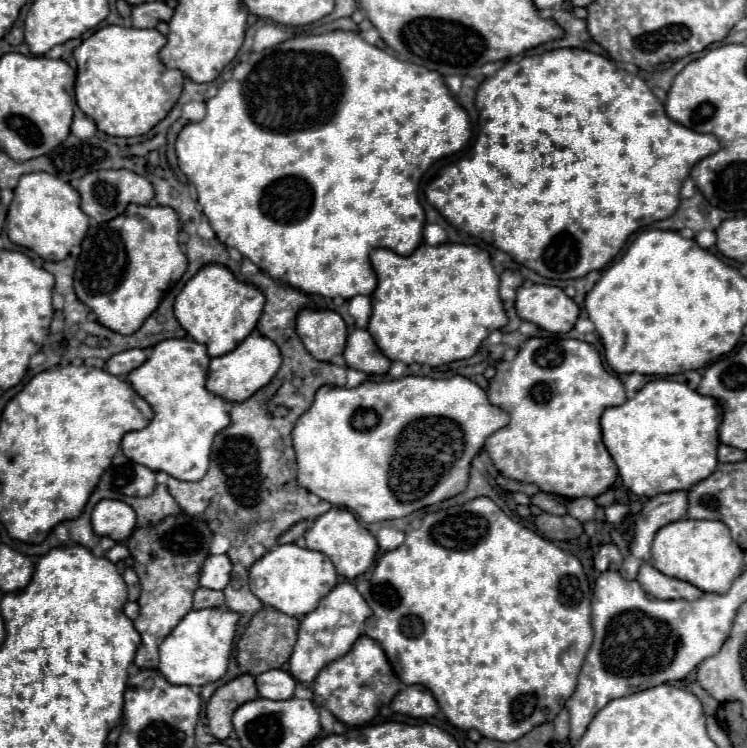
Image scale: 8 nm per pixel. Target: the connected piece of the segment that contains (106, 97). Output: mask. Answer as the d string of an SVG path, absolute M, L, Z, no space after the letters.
M106 26L74 50L78 64L76 104L96 122L98 130L108 136L142 136L166 118L180 98L184 76L160 62L158 52L164 44L166 36L158 30Z

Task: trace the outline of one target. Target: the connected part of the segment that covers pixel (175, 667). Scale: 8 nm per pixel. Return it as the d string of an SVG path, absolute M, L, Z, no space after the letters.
M206 608L206 610L190 610L180 624L168 634L168 638L160 644L160 666L158 670L172 684L184 686L204 686L208 682L216 682L224 676L228 668L228 658L232 652L232 640L236 632L238 614L222 608Z

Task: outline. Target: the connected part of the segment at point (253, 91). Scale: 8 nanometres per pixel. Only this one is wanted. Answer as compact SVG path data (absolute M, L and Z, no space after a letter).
M334 30L318 36L296 36L282 42L274 50L252 52L248 62L236 66L234 76L224 82L214 98L206 102L206 116L200 122L186 124L176 140L178 166L186 174L188 182L196 186L198 202L208 218L218 240L236 248L242 256L250 258L260 270L268 272L276 280L284 280L304 294L318 294L324 298L342 296L346 300L364 294L370 296L376 288L376 276L370 266L370 252L374 248L390 248L402 256L412 254L422 242L424 210L418 204L418 182L422 174L438 160L460 152L470 140L470 122L466 110L454 100L444 84L444 78L436 70L402 62L392 54L364 42L358 32Z

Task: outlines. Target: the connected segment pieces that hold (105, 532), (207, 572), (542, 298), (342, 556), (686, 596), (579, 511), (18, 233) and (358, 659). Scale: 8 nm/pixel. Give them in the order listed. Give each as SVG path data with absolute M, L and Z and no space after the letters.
M100 500L92 512L92 528L98 536L108 536L116 542L126 540L136 524L134 510L120 500Z
M208 556L204 560L202 572L200 572L200 588L210 588L210 590L224 590L224 586L230 580L230 558L228 556Z
M534 284L530 288L520 286L516 292L516 312L522 320L554 334L566 334L578 318L574 300L568 298L562 288L548 284Z
M330 508L326 514L318 516L312 528L306 532L306 546L326 554L332 560L336 572L348 580L364 574L374 564L378 552L376 538L362 524L358 524L354 514L346 508Z
M644 564L640 568L636 580L644 586L644 590L648 594L652 594L654 598L660 598L660 600L682 598L682 600L690 600L692 602L692 600L698 600L698 598L704 596L704 592L700 588L696 588L694 584L670 578L670 576L658 572L656 568L652 568L650 564Z
M576 498L568 502L568 514L580 522L594 520L594 510L596 510L596 502L592 498Z
M32 172L24 174L14 188L6 232L14 244L36 252L44 260L60 262L70 254L72 246L84 240L88 220L90 218L80 210L80 196L68 182L46 172Z
M360 636L346 656L338 658L336 662L330 662L318 674L312 686L314 700L348 726L362 726L370 722L382 706L390 704L398 688L400 680L394 676L382 646L368 636Z

